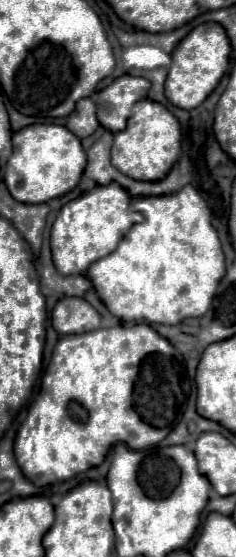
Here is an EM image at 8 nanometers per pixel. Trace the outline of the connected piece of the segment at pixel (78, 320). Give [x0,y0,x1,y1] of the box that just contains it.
[52,297,100,335]

